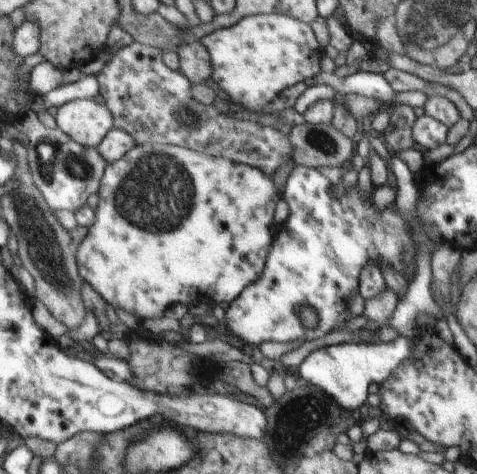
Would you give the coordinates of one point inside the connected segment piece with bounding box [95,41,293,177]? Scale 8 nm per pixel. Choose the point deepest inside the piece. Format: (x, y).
(154, 104)

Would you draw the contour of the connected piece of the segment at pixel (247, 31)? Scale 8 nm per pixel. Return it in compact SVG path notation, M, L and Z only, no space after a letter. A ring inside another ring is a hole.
M286 15L247 16L234 26L216 29L200 40L211 55L211 80L233 102L256 112L260 108L272 108L272 100L284 96L288 88L312 80L321 71L320 61L325 55L325 49L317 41L311 25Z

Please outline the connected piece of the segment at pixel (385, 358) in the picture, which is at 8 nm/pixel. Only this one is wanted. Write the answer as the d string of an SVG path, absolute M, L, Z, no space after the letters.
M396 338L390 344L369 344L350 341L339 346L322 347L312 351L294 370L300 383L318 388L340 408L353 414L366 402L368 386L380 384L382 378L390 376L390 372L404 360L410 352L410 338Z

